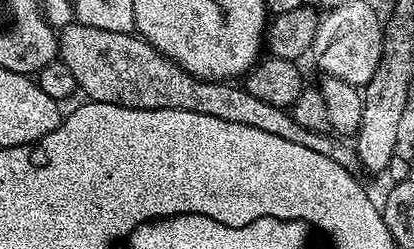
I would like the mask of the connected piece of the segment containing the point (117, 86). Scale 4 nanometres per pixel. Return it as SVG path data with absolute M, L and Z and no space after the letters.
M69 22L58 32L58 59L66 62L66 67L74 74L77 89L81 93L85 92L88 100L126 106L134 110L194 110L194 114L210 114L210 118L222 118L222 122L238 122L238 126L250 126L254 130L264 131L265 134L275 134L285 142L306 146L306 150L326 154L326 158L338 162L338 166L342 166L347 172L355 173L360 168L360 160L356 157L356 149L351 143L326 132L315 132L298 126L298 122L294 122L291 111L270 106L270 102L262 102L254 98L254 94L247 92L239 83L209 82L188 75L173 60L154 50L154 46L147 44L139 35L130 32L114 34L114 30L94 30L94 26Z

